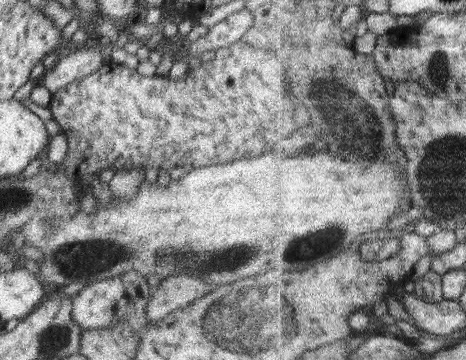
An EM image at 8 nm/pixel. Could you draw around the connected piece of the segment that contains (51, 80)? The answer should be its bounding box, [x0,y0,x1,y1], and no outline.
[42,40,107,94]

